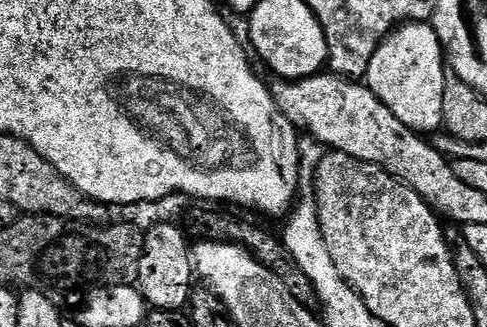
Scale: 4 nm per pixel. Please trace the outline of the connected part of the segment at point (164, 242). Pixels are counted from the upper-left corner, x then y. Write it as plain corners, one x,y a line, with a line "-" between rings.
161,222
145,230
143,256
139,260
139,276
135,283
146,303
155,310
185,310
195,289
195,271
191,242
173,222

